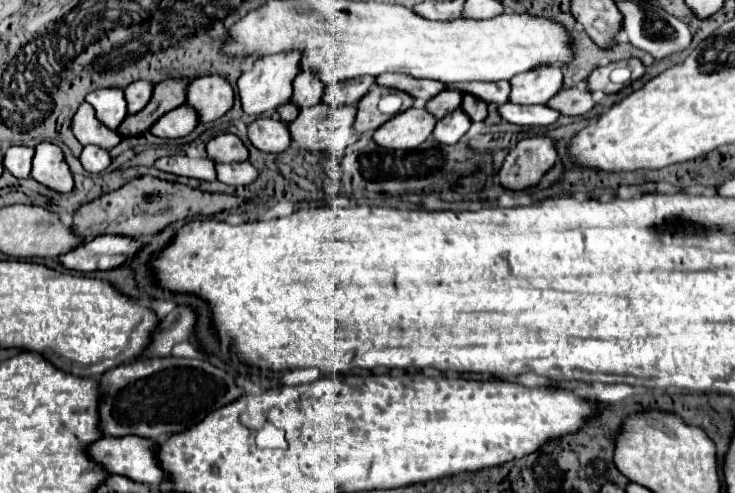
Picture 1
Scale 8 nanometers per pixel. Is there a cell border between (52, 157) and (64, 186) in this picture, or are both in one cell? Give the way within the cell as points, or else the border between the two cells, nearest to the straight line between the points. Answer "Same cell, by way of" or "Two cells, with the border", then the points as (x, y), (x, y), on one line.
Same cell, by way of (44, 164)

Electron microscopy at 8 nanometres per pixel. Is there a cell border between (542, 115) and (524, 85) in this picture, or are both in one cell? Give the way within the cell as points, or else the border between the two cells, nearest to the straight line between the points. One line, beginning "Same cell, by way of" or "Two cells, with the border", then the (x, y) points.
Two cells, with the border (509, 102), (522, 106), (535, 106), (547, 104)

